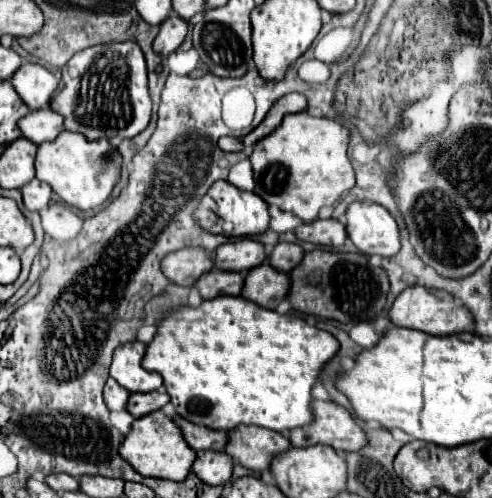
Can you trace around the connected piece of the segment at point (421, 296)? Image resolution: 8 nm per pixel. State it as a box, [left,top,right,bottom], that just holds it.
[389,286,473,336]

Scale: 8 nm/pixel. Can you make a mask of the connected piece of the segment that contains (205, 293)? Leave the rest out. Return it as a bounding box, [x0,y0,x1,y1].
[195,268,243,300]

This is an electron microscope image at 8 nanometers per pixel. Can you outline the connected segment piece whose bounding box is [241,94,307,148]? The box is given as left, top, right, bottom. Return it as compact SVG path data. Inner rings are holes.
M287 94L283 98L277 100L277 104L273 104L273 108L269 110L269 116L265 116L265 120L253 130L249 132L245 138L241 138L241 142L249 148L253 146L255 142L259 142L261 138L269 136L283 120L285 114L291 114L291 112L303 112L307 108L307 98L303 94Z

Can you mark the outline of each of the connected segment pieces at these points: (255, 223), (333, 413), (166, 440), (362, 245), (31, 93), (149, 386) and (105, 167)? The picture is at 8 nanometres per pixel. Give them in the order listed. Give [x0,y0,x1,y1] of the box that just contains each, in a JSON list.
[[195,180,271,238],[289,402,367,452],[119,410,197,482],[347,202,401,256],[11,62,59,110],[111,340,163,392],[35,130,123,210]]

